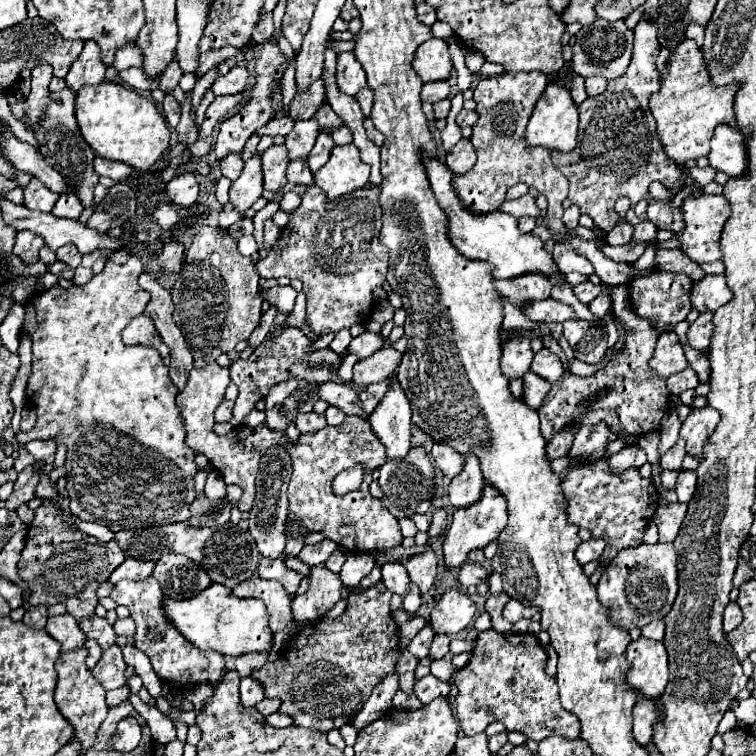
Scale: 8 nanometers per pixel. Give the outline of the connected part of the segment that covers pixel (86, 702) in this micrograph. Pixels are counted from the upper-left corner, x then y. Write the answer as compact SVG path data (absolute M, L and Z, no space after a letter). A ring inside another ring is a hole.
M78 647L76 651L68 651L68 655L58 657L58 661L56 661L58 683L56 683L56 691L54 691L54 701L58 705L58 711L74 727L74 737L72 739L80 743L80 755L84 755L86 751L92 749L92 745L96 743L98 729L100 729L100 725L106 717L104 689L100 687L100 683L92 677L90 669L86 667L86 663L84 663L86 655L88 655L86 647Z

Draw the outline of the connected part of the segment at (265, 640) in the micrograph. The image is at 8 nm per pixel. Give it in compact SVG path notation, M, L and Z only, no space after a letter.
M212 583L212 587L200 591L200 595L190 599L164 599L162 611L166 619L180 631L184 639L188 639L194 647L200 647L202 651L212 649L222 655L240 657L244 653L254 651L266 651L270 649L272 633L268 631L268 619L266 619L266 607L258 599L242 599L232 595L232 589Z

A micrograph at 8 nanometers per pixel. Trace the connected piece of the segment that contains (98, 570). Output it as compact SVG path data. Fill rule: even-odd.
M42 503L28 527L26 545L18 561L18 575L30 587L30 599L38 599L34 605L64 603L66 611L76 621L80 621L82 617L94 615L94 609L98 605L96 589L122 561L124 553L116 541L102 543L82 531L66 529L60 513L52 507L52 503Z

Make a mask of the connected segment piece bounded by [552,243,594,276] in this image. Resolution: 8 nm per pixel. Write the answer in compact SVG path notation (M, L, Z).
M557 243L553 247L553 258L560 270L566 275L570 272L579 272L590 276L594 268L585 257L572 253L570 247L564 247L564 243Z

